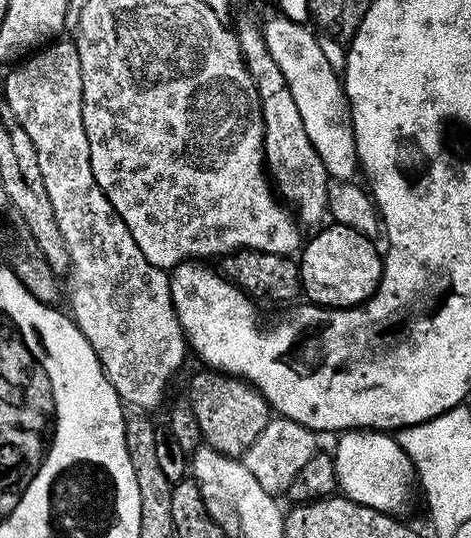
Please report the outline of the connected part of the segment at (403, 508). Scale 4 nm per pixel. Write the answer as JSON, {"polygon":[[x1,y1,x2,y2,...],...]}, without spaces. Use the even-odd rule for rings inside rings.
{"polygon":[[366,427,343,431,335,448,338,490,343,497,399,520,408,518,420,502,420,483,411,458,387,431]]}

